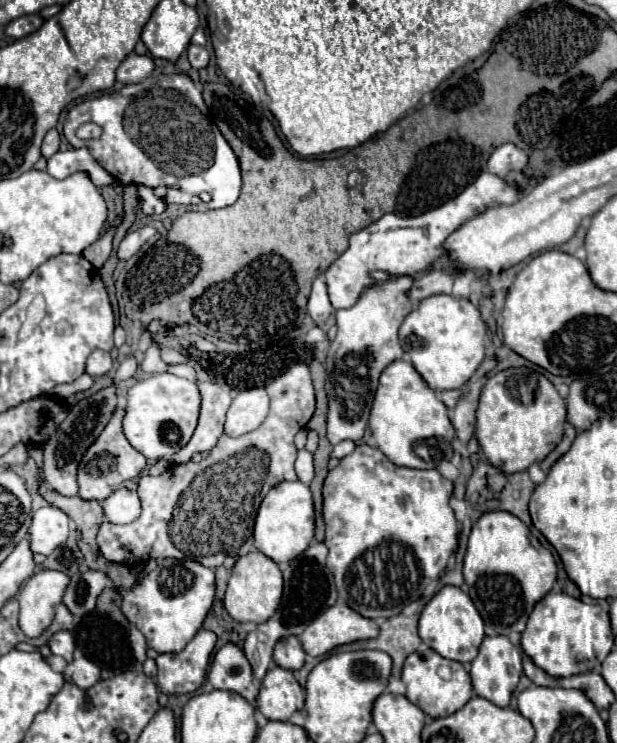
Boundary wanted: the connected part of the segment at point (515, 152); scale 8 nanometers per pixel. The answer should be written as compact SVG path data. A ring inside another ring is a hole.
M505 143L501 147L497 147L493 151L493 155L487 161L487 171L497 175L497 177L505 177L509 171L515 169L523 169L527 163L527 153L511 143Z

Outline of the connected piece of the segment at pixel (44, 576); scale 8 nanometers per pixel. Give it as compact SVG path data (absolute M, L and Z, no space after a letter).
M43 569L35 573L15 595L21 605L19 625L27 637L39 637L45 627L51 625L55 607L69 585L69 577L63 571Z

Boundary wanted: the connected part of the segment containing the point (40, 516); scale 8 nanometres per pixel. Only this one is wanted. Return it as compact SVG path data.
M41 507L33 513L33 523L29 527L29 545L33 553L51 555L61 543L65 543L69 533L69 517L53 507Z

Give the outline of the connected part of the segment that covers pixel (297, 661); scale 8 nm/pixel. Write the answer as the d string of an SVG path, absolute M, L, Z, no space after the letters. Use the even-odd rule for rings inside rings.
M293 635L285 637L283 641L277 641L273 649L273 661L289 671L301 669L305 663L305 651L301 647L301 641Z

